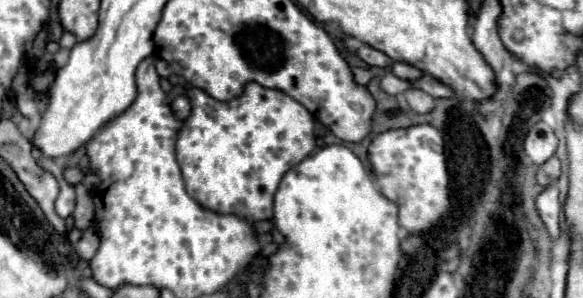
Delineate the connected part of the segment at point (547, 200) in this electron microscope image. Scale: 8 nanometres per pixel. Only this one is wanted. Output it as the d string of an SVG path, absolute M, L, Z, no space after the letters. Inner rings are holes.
M546 187L544 193L538 195L536 199L538 205L538 213L550 233L550 237L556 241L560 239L560 213L562 213L562 205L558 201L558 189L556 187Z

